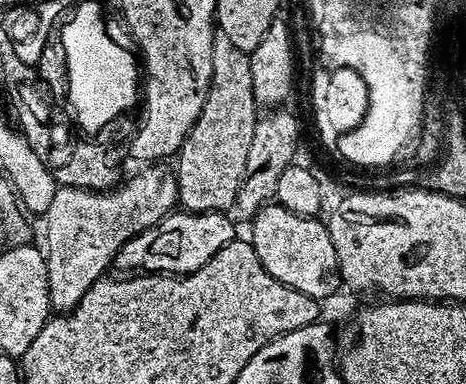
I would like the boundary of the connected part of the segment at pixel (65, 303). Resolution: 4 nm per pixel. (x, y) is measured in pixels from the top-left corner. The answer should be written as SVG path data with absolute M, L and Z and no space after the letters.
M139 173L136 177L131 177L122 182L114 191L92 191L90 189L68 189L66 187L56 188L53 195L53 203L49 203L49 211L45 214L47 221L47 245L45 244L45 256L47 259L47 294L51 300L52 310L55 311L70 311L75 308L75 304L81 299L81 295L85 295L85 291L89 291L89 287L100 277L108 272L107 268L112 268L115 256L119 254L119 248L125 244L130 237L135 237L138 233L151 229L158 222L162 221L168 213L176 208L177 198L179 196L179 187L175 183L174 176L154 177L153 174Z

